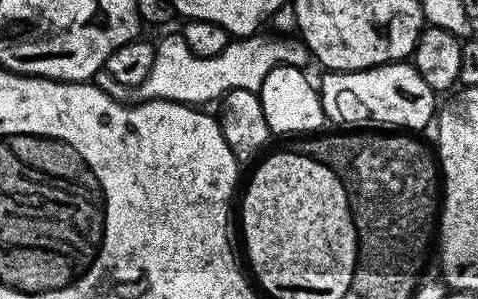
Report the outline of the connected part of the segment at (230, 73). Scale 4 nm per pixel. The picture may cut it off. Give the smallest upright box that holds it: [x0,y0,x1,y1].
[138,34,310,106]

